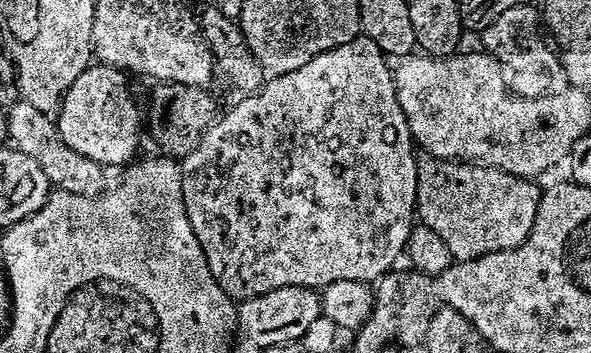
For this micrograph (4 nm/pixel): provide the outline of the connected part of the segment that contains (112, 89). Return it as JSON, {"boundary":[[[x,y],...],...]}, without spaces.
{"boundary":[[[116,73],[103,74],[88,75],[84,82],[66,97],[66,105],[61,106],[58,111],[58,135],[61,140],[66,141],[68,150],[77,157],[83,157],[85,160],[88,158],[92,163],[120,165],[125,162],[128,150],[135,145],[136,138],[140,135],[140,111],[136,108],[135,101],[128,96],[127,89],[124,88],[125,80]]]}

